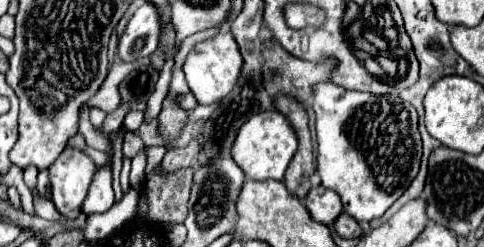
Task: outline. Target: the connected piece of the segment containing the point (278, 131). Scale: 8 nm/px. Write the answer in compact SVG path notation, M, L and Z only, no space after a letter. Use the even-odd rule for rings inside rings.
M266 110L254 114L246 124L240 126L236 140L232 144L234 162L246 172L250 180L282 180L284 172L298 150L298 136L292 124L278 110Z

